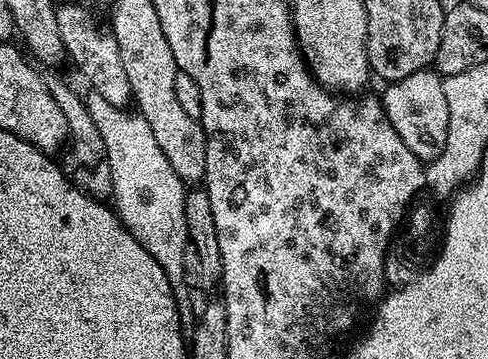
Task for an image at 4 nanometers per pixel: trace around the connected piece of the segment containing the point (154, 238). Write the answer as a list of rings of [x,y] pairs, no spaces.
[[[91,92],[88,95],[85,101],[89,116],[93,116],[93,124],[101,131],[101,140],[105,140],[109,172],[113,172],[113,209],[133,240],[137,240],[137,244],[161,264],[165,276],[169,276],[175,303],[179,306],[179,323],[185,328],[194,327],[197,310],[191,307],[191,294],[187,291],[190,289],[185,282],[185,248],[189,245],[185,228],[185,183],[173,172],[169,159],[153,137],[153,128],[145,124],[138,112],[109,104],[100,94]]]

